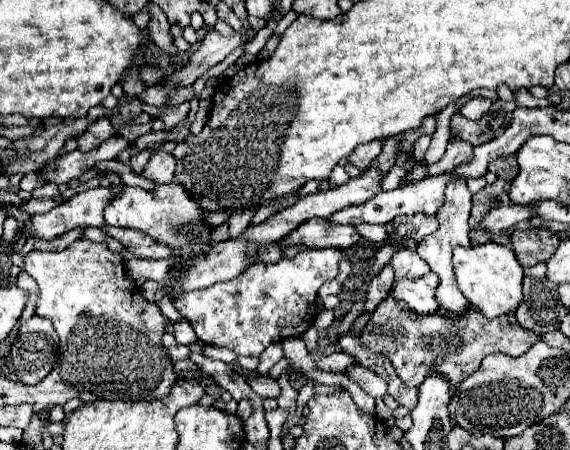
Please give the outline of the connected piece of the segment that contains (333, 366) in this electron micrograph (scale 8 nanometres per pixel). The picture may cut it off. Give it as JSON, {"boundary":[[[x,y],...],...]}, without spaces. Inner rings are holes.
{"boundary":[[[335,352],[335,354],[329,354],[329,356],[323,356],[321,360],[317,360],[317,368],[319,370],[325,370],[325,372],[345,372],[345,368],[349,368],[355,360],[345,354],[345,352]]]}

